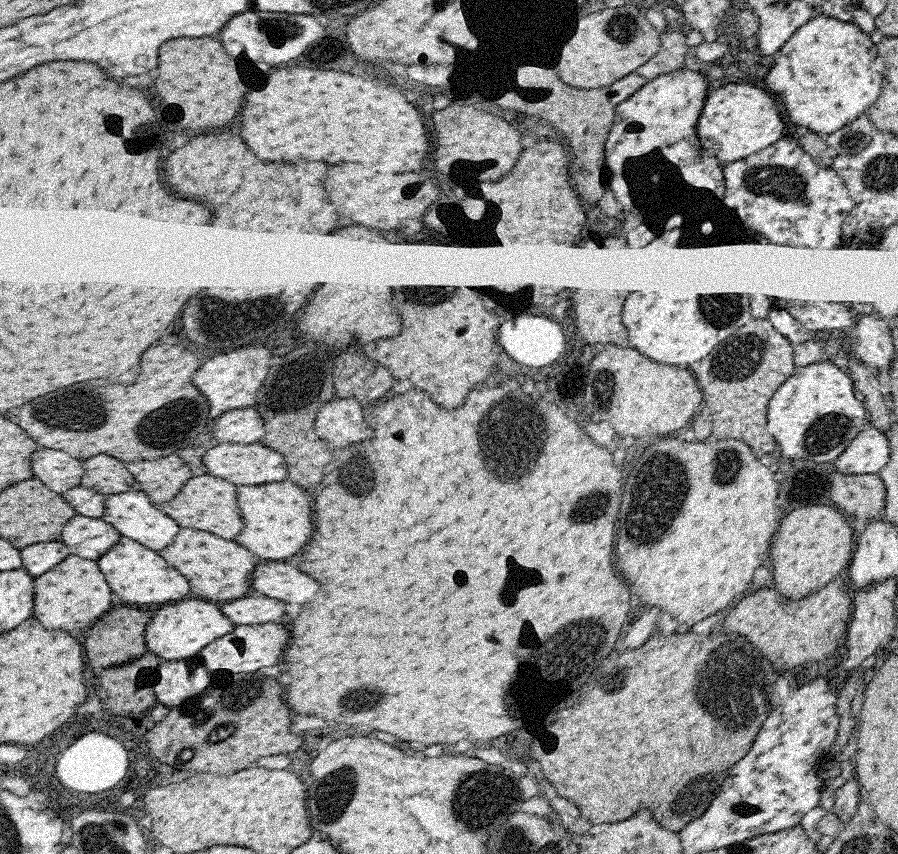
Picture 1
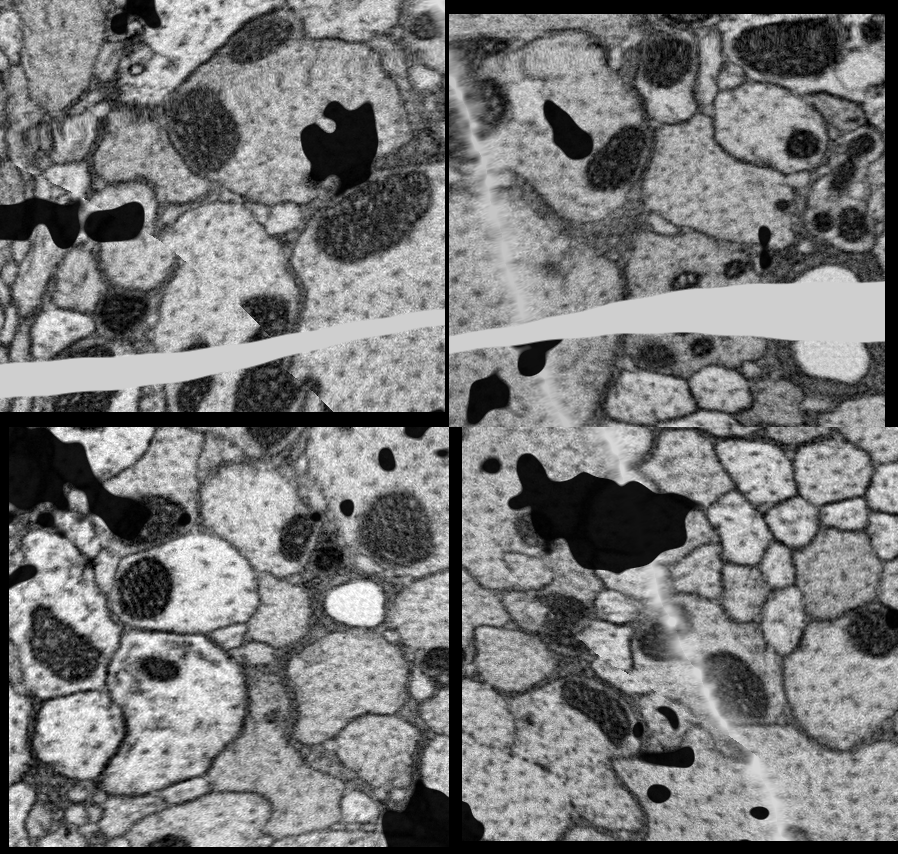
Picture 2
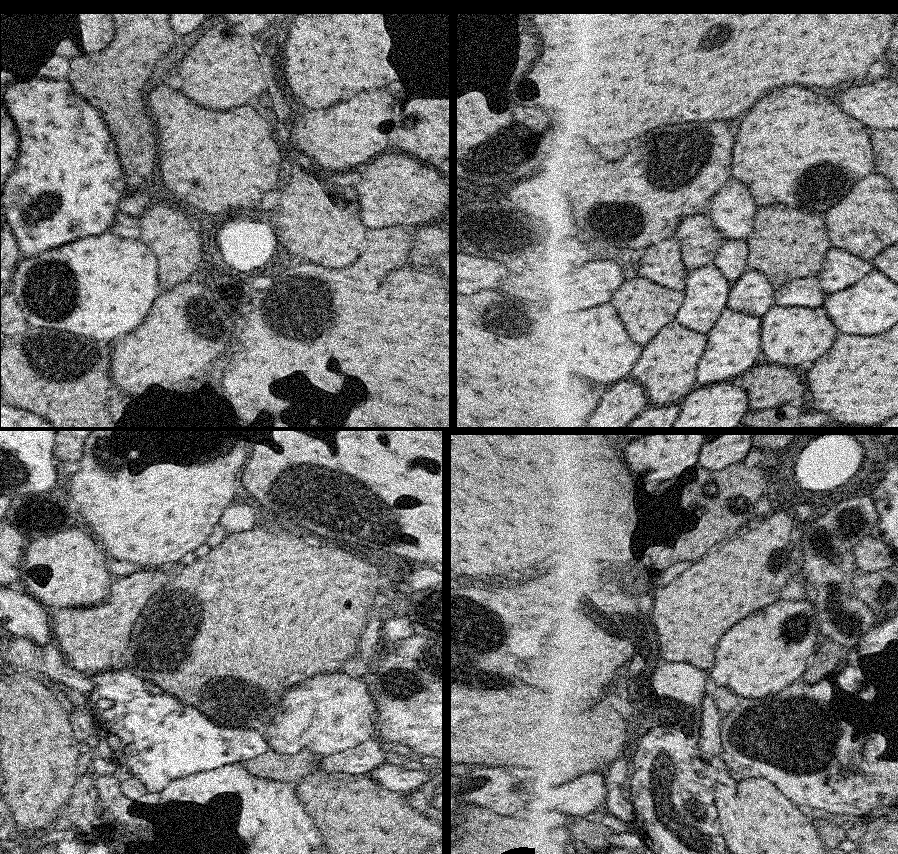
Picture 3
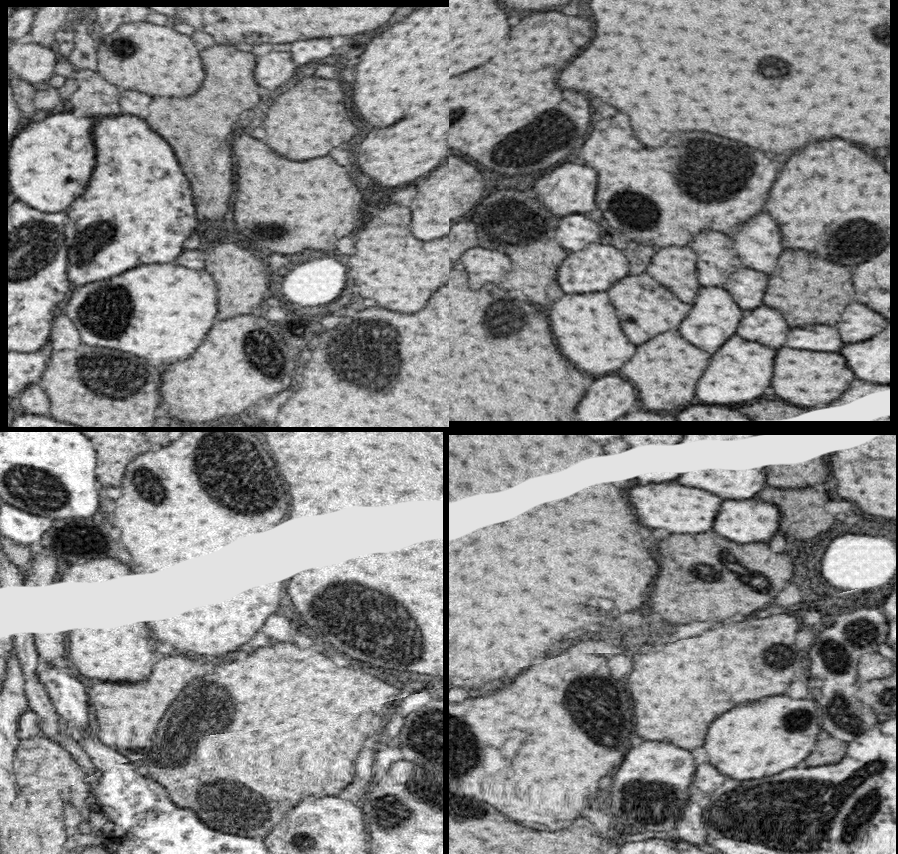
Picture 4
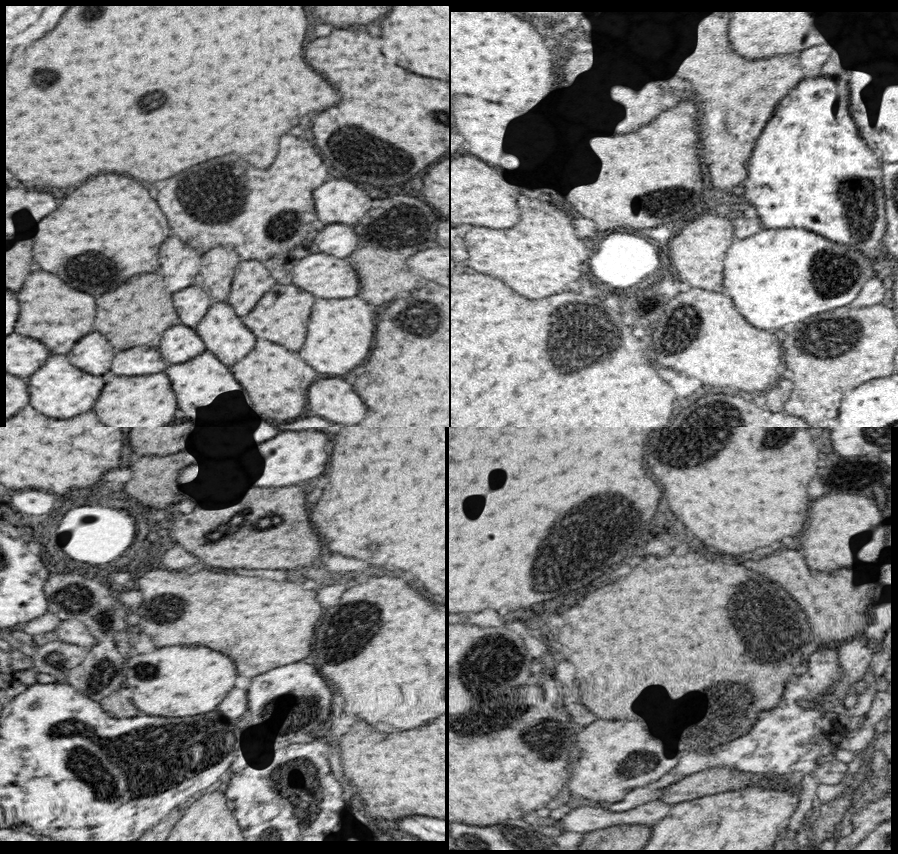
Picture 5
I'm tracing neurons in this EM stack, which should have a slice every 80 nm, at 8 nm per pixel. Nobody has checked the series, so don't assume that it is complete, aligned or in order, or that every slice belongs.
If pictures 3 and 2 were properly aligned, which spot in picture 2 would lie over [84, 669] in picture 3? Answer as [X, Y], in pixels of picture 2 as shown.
[120, 109]

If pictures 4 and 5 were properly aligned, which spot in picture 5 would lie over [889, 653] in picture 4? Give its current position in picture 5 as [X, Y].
[51, 619]

